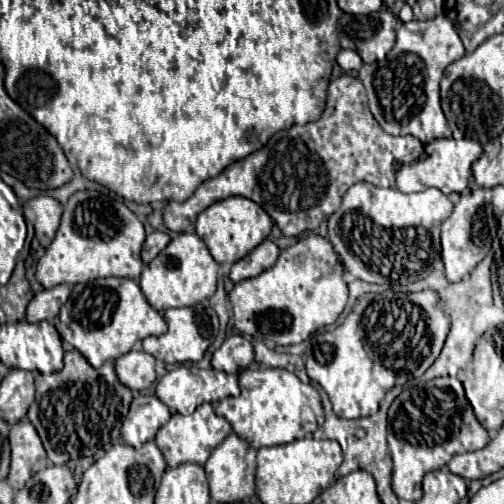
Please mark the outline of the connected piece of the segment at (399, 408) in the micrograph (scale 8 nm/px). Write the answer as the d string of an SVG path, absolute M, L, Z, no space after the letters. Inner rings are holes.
M440 376L430 382L422 382L418 386L408 386L400 392L400 396L392 402L388 410L388 450L392 454L392 490L398 498L416 502L422 498L422 478L428 472L440 470L450 462L454 454L474 452L488 444L490 436L486 428L476 420L472 406L468 406L468 398L464 396L462 382L454 376Z

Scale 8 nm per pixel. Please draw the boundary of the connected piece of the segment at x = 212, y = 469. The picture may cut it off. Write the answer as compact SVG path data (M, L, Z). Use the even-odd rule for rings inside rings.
M230 434L224 438L220 446L210 454L208 462L204 464L204 472L210 484L210 496L216 502L240 502L254 496L254 472L256 472L256 450L248 446L240 436Z

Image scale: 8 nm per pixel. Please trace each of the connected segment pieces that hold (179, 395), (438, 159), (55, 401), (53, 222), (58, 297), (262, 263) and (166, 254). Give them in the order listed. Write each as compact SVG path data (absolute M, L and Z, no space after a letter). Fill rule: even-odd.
M212 358L211 365L207 369L199 370L195 365L181 364L160 378L160 382L156 384L156 396L168 408L172 408L172 410L176 410L180 414L192 414L196 410L196 406L200 406L200 404L213 403L230 396L238 397L241 393L238 380L236 379L239 373L230 374L230 372L212 368Z
M453 133L450 138L438 138L438 140L430 142L430 144L426 144L422 158L418 158L412 164L404 164L396 172L396 188L400 192L406 192L406 194L420 192L426 186L436 186L444 194L462 192L468 186L468 180L470 180L470 174L472 174L470 166L480 156L480 152L482 152L480 143L467 137L465 133L464 137L459 140L453 138Z
M72 350L64 354L64 368L56 372L54 380L42 380L42 374L36 376L36 400L28 410L28 420L42 438L48 458L54 464L66 464L80 458L84 450L86 456L92 456L100 448L110 448L130 402L132 392L116 378L114 362L94 370L80 352Z
M38 196L38 198L28 200L23 205L22 211L25 218L30 217L31 219L27 222L34 224L36 240L40 242L40 246L48 248L60 224L60 216L62 216L60 202L50 196Z
M60 284L50 290L36 292L32 302L26 308L26 320L28 322L42 322L42 320L52 322L58 316L60 306L68 300L68 296L70 296L68 284Z
M264 240L260 246L256 246L248 256L244 256L242 260L238 260L236 264L232 264L232 270L230 270L230 280L236 284L236 282L242 282L246 278L252 278L252 276L258 276L260 272L268 270L274 266L276 258L278 258L280 250L278 246L272 242L272 240Z
M182 232L150 264L144 266L140 288L148 304L158 312L164 312L168 308L194 306L216 292L218 268L220 266L214 262L206 244L196 234Z

